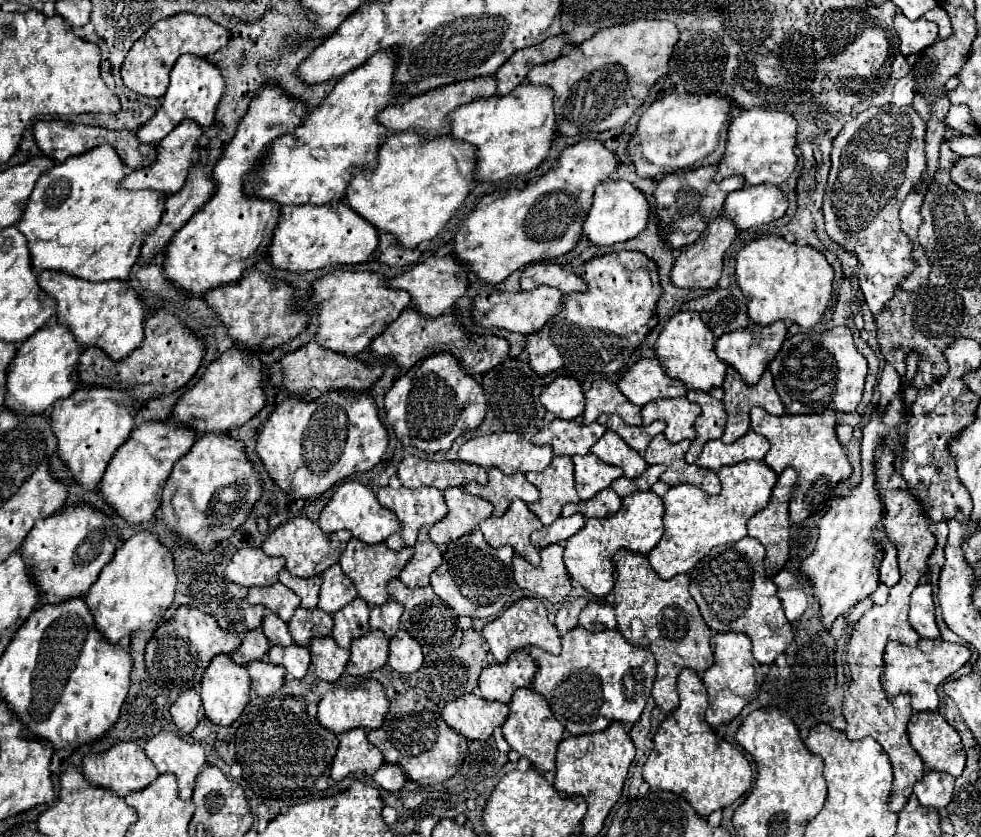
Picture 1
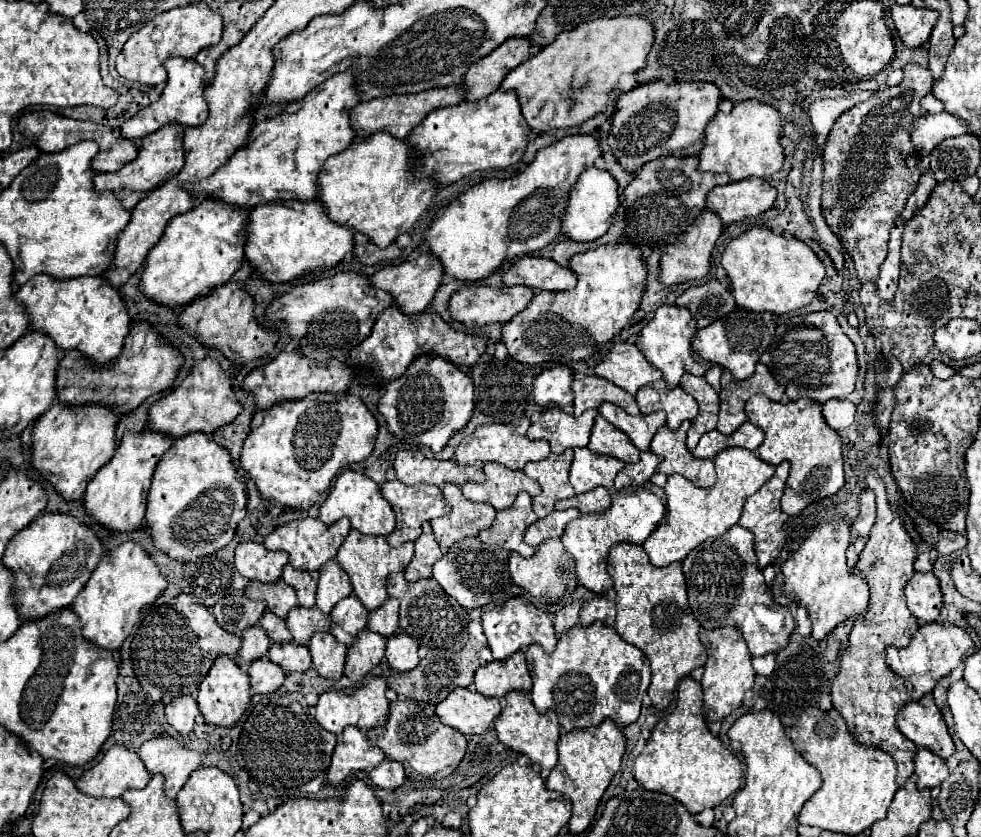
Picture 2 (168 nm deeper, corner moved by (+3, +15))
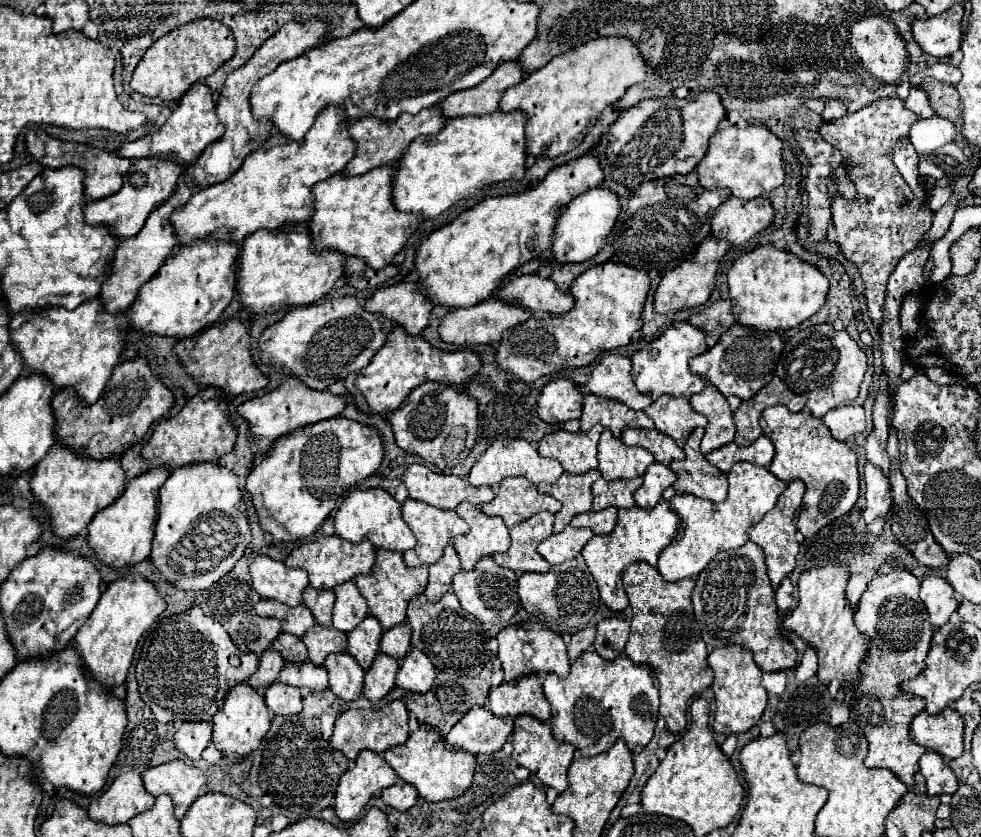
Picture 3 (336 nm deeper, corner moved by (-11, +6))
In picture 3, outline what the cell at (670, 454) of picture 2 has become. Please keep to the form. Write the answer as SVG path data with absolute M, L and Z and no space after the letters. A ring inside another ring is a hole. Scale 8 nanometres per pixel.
M695 429L683 447L685 459L671 463L671 469L675 469L679 477L673 487L679 493L693 493L697 497L721 503L727 497L727 475L707 463L699 451L701 437L703 429Z

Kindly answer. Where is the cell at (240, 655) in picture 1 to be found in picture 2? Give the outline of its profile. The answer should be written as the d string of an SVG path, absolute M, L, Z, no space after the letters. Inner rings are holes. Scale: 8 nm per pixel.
M253 626L253 628L247 628L243 632L243 646L241 646L241 652L237 652L235 660L239 666L249 666L251 662L263 658L269 650L271 642L269 642L269 636L265 636L265 630L261 626Z

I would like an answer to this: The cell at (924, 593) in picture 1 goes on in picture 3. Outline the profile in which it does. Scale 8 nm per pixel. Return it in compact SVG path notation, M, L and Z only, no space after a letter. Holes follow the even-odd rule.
M935 575L921 581L919 597L927 607L929 621L933 627L945 625L949 621L951 613L955 613L959 607L957 599L955 599L955 591L951 589L951 585L945 579L935 577Z

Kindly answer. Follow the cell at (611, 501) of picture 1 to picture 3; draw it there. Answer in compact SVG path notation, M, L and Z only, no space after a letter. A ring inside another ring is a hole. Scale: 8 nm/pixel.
M607 507L603 511L585 511L571 519L573 527L589 527L593 533L611 533L617 525L617 507Z

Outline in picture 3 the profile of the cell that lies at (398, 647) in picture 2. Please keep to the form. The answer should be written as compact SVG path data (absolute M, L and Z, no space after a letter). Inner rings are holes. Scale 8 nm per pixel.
M411 649L407 657L401 659L395 685L405 691L427 693L433 687L433 681L435 681L435 665L431 663L431 659L423 651Z

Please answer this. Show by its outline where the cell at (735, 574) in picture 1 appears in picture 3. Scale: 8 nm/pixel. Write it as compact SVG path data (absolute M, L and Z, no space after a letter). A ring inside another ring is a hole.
M753 541L735 551L719 553L699 575L693 591L695 619L707 649L725 647L729 643L745 645L753 651L761 671L785 671L797 665L797 651L783 635L775 593L765 573L765 553Z

